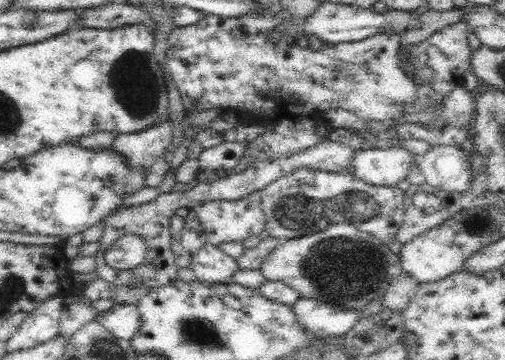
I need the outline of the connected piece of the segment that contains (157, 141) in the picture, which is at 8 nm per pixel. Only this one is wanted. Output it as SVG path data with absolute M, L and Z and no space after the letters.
M170 116L144 129L123 133L112 142L113 149L126 158L130 166L142 166L149 171L159 153L169 144L175 130Z

